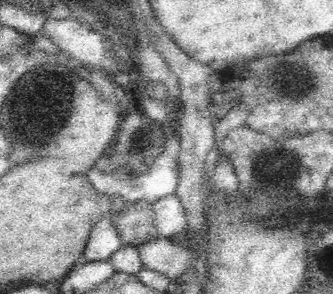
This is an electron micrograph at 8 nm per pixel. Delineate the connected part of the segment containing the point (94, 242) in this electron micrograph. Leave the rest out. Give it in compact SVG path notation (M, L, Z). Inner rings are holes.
M116 195L110 196L113 208L92 227L83 252L83 261L108 261L114 251L123 245L118 231L112 224L112 215L114 211L122 209L126 202Z

